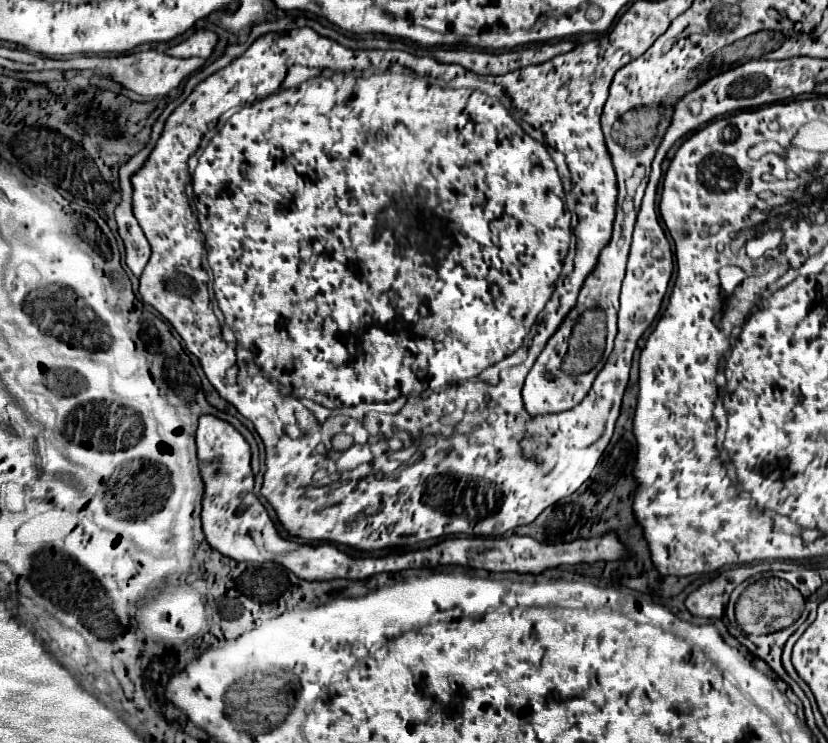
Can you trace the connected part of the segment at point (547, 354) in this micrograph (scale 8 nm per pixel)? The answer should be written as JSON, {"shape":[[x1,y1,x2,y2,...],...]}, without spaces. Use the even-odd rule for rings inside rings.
{"shape":[[565,317,565,321,559,325,559,329,555,331,555,335,547,341,545,349,541,351,541,355,537,357,533,369,529,371,525,385,523,385,523,401,525,401,525,409,531,415,541,415,541,413,559,413,559,411,567,411,573,405,577,405,579,401,583,401,583,397,587,395,587,391,591,389,591,383,595,379,595,375,599,373,599,369,603,367,603,361,597,363,597,367,593,367,589,371,589,381,587,383,559,383,559,363,563,361,565,353,567,353,567,339,571,335,571,327,575,325,577,317]]}

